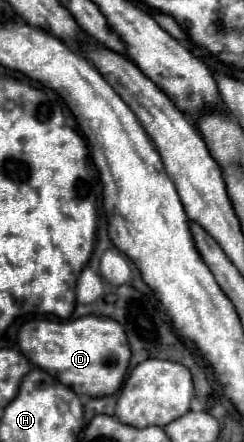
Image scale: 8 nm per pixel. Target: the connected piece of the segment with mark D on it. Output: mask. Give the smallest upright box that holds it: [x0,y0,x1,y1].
[18,316,130,396]

